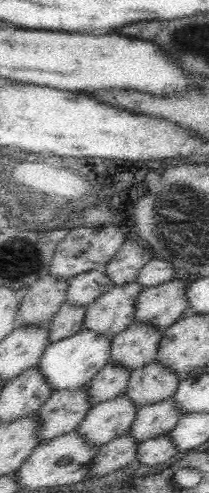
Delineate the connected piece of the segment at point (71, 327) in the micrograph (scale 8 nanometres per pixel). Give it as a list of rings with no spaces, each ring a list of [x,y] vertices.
[[[62,304],[48,322],[48,341],[50,343],[73,336],[82,330],[85,306]]]

